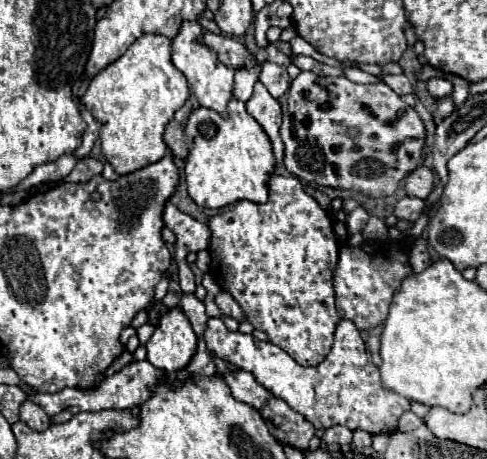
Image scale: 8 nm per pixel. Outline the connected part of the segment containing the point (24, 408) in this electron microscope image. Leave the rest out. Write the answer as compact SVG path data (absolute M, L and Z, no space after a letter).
M27 400L21 404L21 422L25 422L31 430L47 430L49 424L51 424L51 418L43 412L41 406L37 406L35 402Z

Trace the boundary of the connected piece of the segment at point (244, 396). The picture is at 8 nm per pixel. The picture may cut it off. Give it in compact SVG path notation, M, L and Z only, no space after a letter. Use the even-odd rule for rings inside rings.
M227 370L221 374L221 378L227 382L227 386L233 392L233 398L245 404L251 404L253 408L263 408L267 404L267 400L271 398L271 392L267 388L263 388L253 374L249 374L247 370Z

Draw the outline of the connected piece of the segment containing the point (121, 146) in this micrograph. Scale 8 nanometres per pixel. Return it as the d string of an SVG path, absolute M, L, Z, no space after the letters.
M143 34L129 50L103 68L83 94L83 104L99 124L101 150L117 174L145 168L167 154L163 130L189 98L185 76L171 62L171 40L157 34Z

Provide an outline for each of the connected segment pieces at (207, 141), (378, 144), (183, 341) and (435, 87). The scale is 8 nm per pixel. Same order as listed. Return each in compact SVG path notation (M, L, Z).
M231 100L227 106L229 118L221 118L209 108L195 108L187 122L187 138L191 142L185 160L189 196L205 208L223 208L237 200L251 200L257 204L267 202L269 178L275 170L271 140L261 124L245 110L245 104Z
M301 72L289 88L287 110L283 112L281 140L285 144L285 168L305 182L331 188L357 190L373 198L389 196L399 182L421 164L425 146L425 126L419 114L407 106L387 84L355 84L345 76L317 76Z
M177 308L159 318L159 326L147 342L147 360L165 372L183 370L197 350L197 334L191 322Z
M431 78L429 84L427 84L427 90L429 90L429 94L431 94L435 100L439 100L439 98L451 96L453 84L451 84L449 80L445 80L445 78Z

